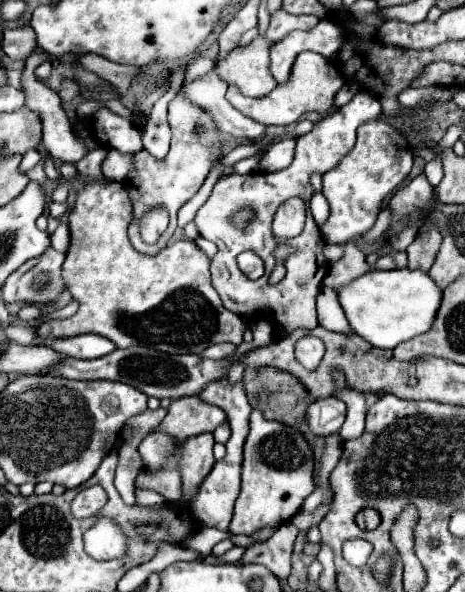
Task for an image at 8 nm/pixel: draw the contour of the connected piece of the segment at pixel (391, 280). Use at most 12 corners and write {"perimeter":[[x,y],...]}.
{"perimeter":[[420,269],[338,289],[356,335],[394,349],[432,327],[442,291]]}

